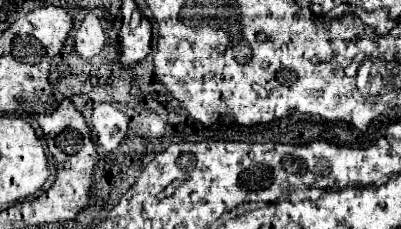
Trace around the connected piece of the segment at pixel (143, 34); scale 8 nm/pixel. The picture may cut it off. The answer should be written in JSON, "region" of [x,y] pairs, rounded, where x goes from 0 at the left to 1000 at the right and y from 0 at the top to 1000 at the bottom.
{"region":[[[354,79],[344,122],[324,122],[319,87],[309,96],[304,131],[299,131],[299,192],[304,192],[304,227],[299,227],[299,262],[309,288],[329,288],[339,271],[349,271],[354,253],[364,253],[374,236],[374,175],[379,175],[379,105],[369,79]]]}

